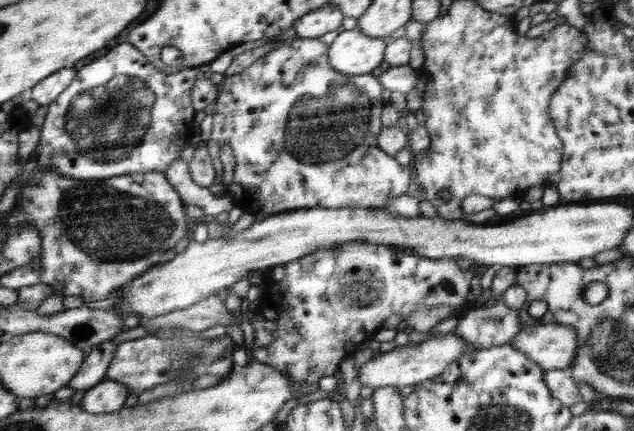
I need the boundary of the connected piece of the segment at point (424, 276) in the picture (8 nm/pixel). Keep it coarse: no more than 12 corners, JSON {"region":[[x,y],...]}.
{"region":[[342,243],[260,274],[254,359],[295,396],[474,273]]}

